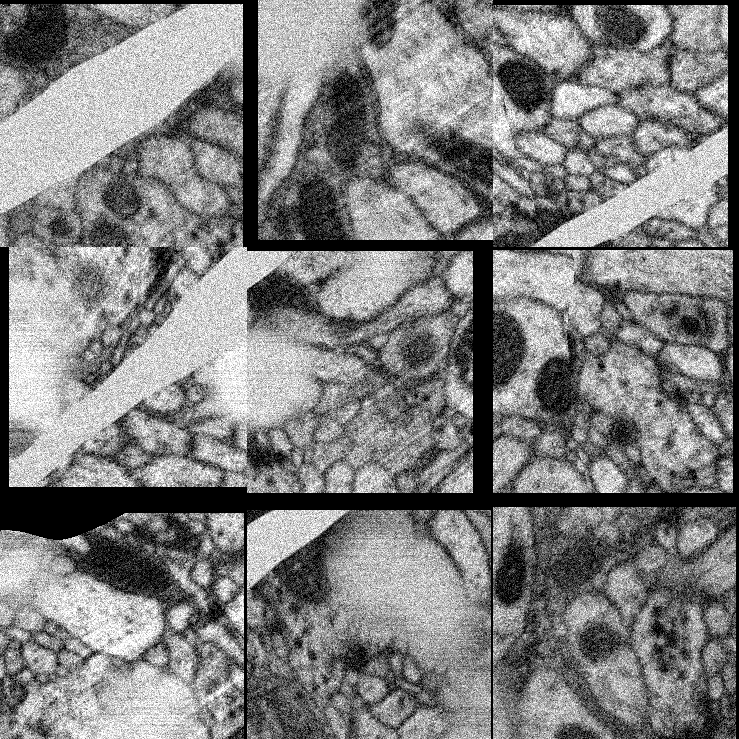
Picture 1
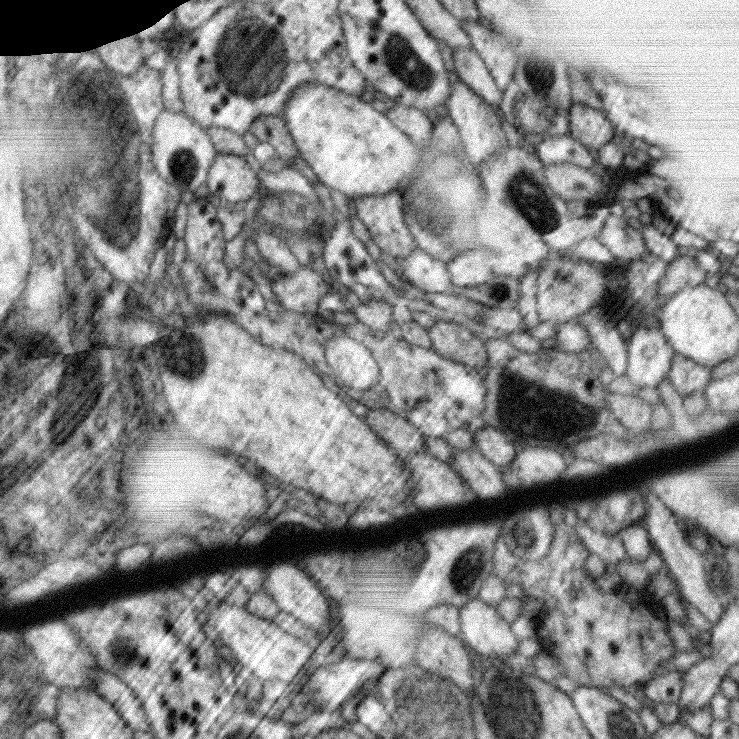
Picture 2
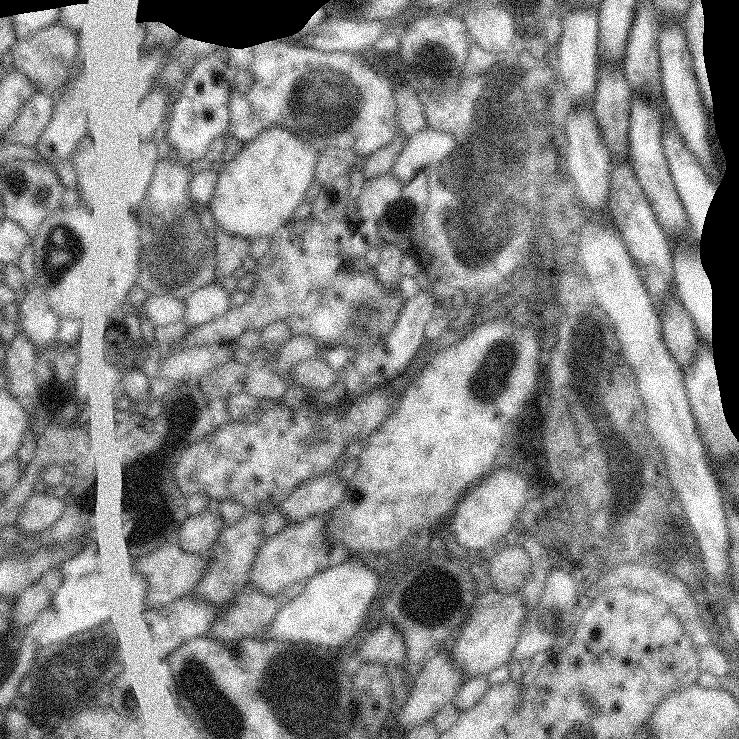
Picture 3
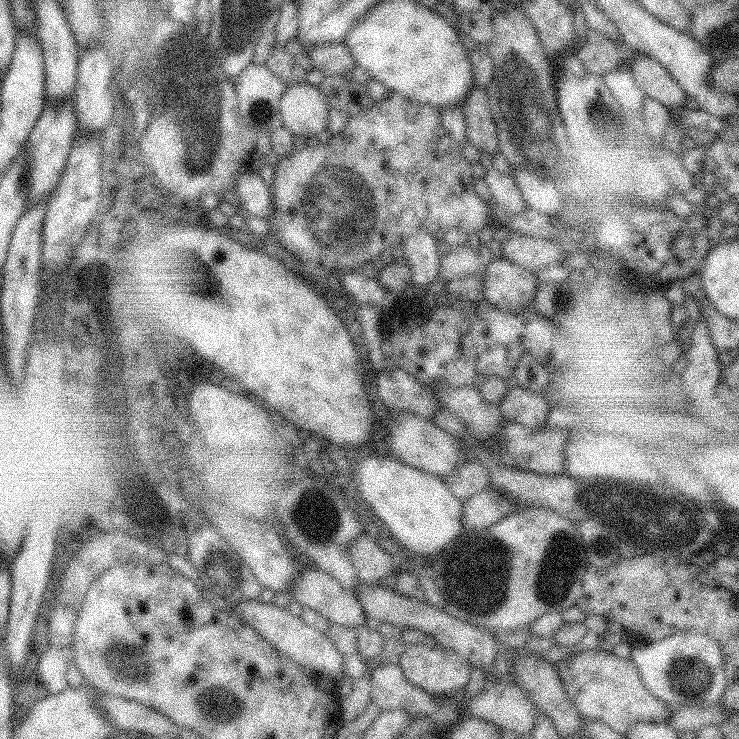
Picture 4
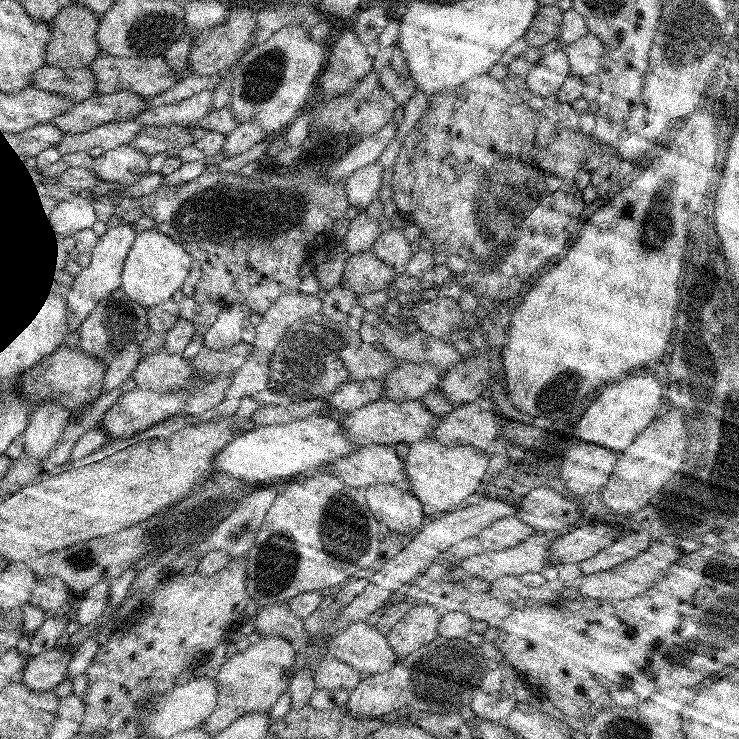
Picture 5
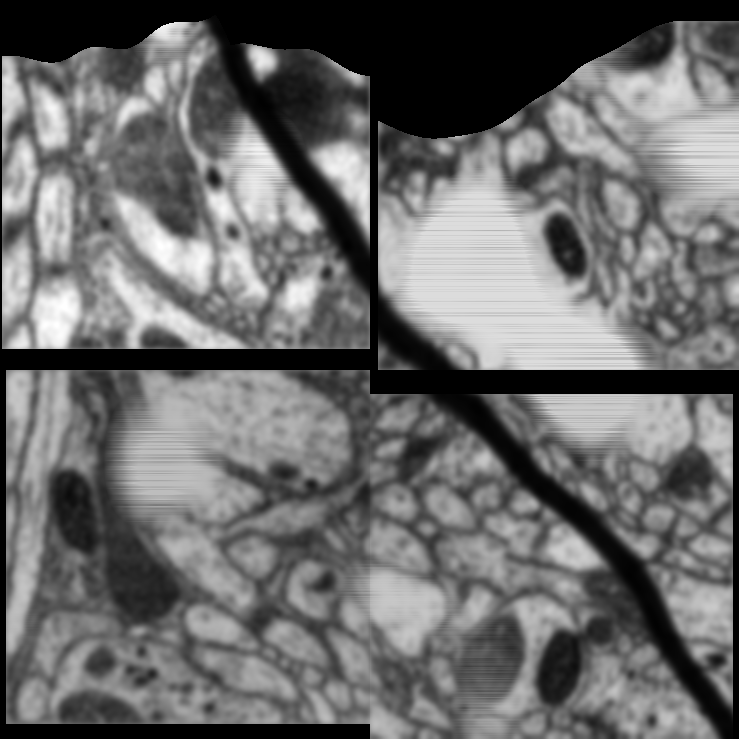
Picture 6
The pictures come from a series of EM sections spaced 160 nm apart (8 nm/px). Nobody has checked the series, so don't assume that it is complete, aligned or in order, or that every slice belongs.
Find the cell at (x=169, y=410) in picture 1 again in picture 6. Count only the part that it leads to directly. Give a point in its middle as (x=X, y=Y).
(x=399, y=417)

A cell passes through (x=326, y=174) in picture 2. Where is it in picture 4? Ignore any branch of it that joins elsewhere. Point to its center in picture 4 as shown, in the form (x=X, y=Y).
(x=410, y=47)

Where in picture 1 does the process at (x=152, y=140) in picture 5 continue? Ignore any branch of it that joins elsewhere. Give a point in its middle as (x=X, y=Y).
(x=621, y=148)

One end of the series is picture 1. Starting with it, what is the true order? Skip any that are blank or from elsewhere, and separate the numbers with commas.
1, 5, 6, 4, 3, 2

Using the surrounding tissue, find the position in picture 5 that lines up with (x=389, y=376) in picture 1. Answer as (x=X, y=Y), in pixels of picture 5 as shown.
(x=423, y=535)

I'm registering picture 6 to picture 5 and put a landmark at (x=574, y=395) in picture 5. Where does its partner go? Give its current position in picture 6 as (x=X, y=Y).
(x=252, y=468)

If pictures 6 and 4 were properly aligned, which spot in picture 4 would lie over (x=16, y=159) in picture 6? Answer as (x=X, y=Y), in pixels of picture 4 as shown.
(x=52, y=97)

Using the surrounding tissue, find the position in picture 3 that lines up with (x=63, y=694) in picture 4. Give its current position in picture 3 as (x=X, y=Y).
(x=722, y=697)

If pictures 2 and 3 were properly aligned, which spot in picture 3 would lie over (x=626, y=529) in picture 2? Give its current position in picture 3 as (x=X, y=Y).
(x=25, y=713)

